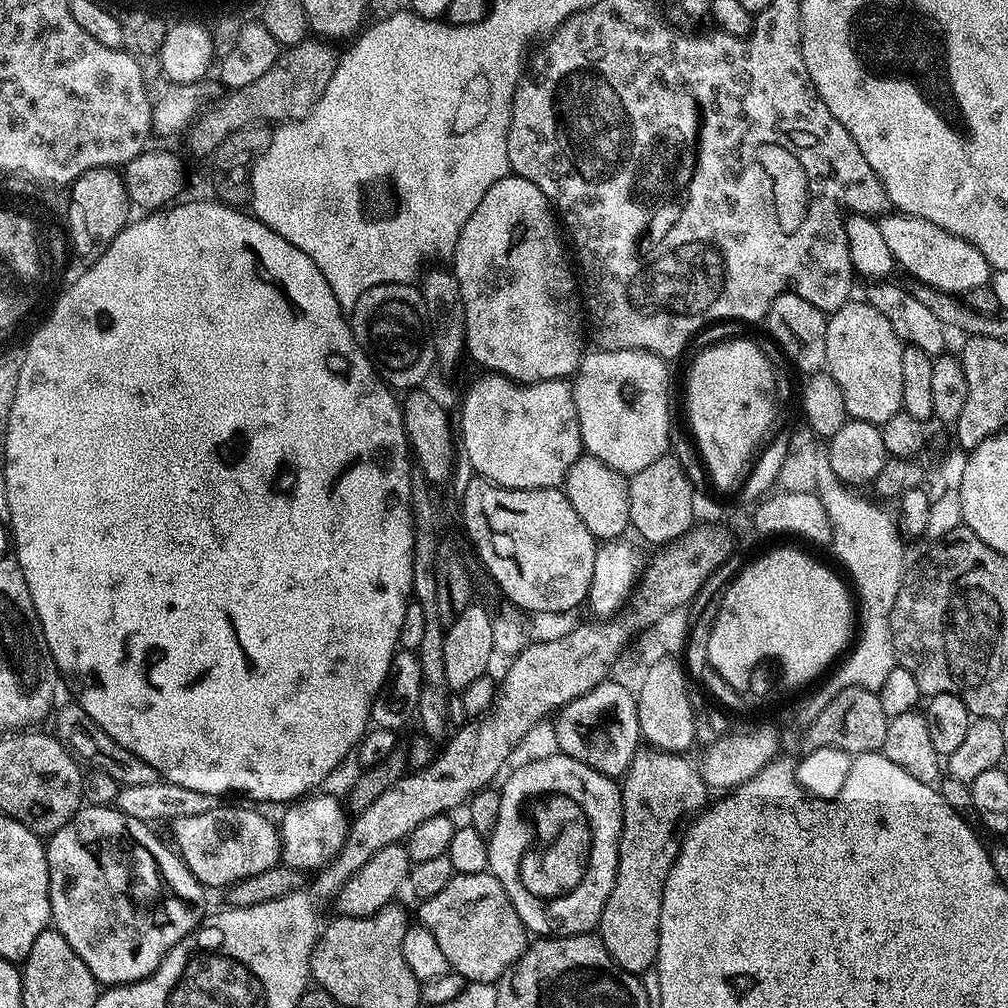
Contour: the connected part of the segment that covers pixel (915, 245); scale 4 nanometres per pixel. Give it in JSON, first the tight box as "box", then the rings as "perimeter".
{"box":[877,212,992,294],"perimeter":[[[892,212],[883,215],[877,223],[888,249],[893,254],[895,263],[914,276],[912,278],[915,281],[953,294],[966,294],[964,292],[982,285],[985,287],[991,281],[992,269],[986,262],[986,258],[982,257],[981,252],[972,243],[950,234],[949,231],[942,230],[934,222],[920,219],[917,216],[905,216],[901,212]]]}

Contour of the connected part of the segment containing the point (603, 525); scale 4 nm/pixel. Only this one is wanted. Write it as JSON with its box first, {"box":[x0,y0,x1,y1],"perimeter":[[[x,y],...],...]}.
{"box":[562,454,632,542],"perimeter":[[[582,454],[570,466],[566,474],[562,490],[566,498],[570,498],[570,506],[578,513],[578,518],[586,525],[586,530],[600,542],[616,542],[621,539],[624,531],[629,531],[632,519],[630,518],[630,494],[628,493],[629,477],[618,470],[606,466],[593,456]]]}

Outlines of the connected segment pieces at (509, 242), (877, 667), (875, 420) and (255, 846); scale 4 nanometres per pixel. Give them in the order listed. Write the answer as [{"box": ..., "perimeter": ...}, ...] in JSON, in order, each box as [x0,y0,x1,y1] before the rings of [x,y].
[{"box":[450,174,580,384],"perimeter":[[[515,174],[494,182],[486,190],[486,198],[478,202],[478,210],[462,226],[450,264],[460,285],[458,304],[464,314],[464,347],[467,355],[472,355],[484,367],[481,369],[522,384],[539,384],[542,380],[571,377],[579,368],[580,300],[576,297],[576,280],[560,249],[559,231],[546,194],[534,182]]]},{"box":[795,466,906,726],"perimeter":[[[826,466],[822,467],[817,478],[819,485],[814,493],[821,499],[826,518],[829,519],[829,528],[832,531],[830,548],[836,551],[837,558],[844,563],[843,571],[848,576],[856,572],[851,583],[860,580],[860,586],[854,592],[858,597],[859,611],[860,608],[864,611],[864,621],[861,624],[859,621],[854,647],[839,661],[840,669],[813,696],[801,699],[796,704],[800,709],[800,716],[795,716],[795,720],[800,720],[800,724],[808,726],[818,718],[818,714],[822,714],[822,710],[826,710],[826,706],[830,706],[830,702],[834,702],[838,694],[842,694],[842,690],[861,688],[879,693],[890,670],[898,667],[890,634],[890,610],[894,610],[894,598],[898,598],[900,583],[904,581],[906,571],[904,544],[900,541],[902,532],[893,513],[891,516],[890,513],[883,512],[878,505],[871,504],[864,496],[855,496],[852,493],[855,491],[844,485],[834,474],[834,470]]]},{"box":[826,302,906,426],"perimeter":[[[849,302],[836,309],[828,316],[826,326],[826,371],[840,387],[844,405],[849,417],[854,420],[865,420],[877,426],[883,426],[894,414],[898,414],[904,406],[902,402],[902,354],[906,344],[898,334],[894,334],[894,326],[874,310],[867,302]]]},{"box":[170,806,282,890],"perimeter":[[[219,806],[204,814],[171,821],[170,828],[176,839],[175,851],[198,883],[208,890],[224,890],[242,878],[262,874],[262,870],[270,870],[282,856],[277,825],[252,808]]]}]

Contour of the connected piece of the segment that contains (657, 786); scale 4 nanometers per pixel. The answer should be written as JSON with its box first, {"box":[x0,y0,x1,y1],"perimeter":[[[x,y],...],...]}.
{"box":[598,746,710,974],"perimeter":[[[641,746],[636,749],[628,771],[624,773],[622,783],[619,785],[622,798],[620,853],[614,886],[602,910],[598,935],[616,965],[627,972],[642,974],[655,965],[662,914],[662,894],[666,886],[666,878],[674,866],[676,855],[680,852],[680,842],[684,839],[689,824],[709,803],[710,789],[700,777],[697,765],[691,764],[688,758],[687,755],[679,752],[661,752],[659,748]]]}

